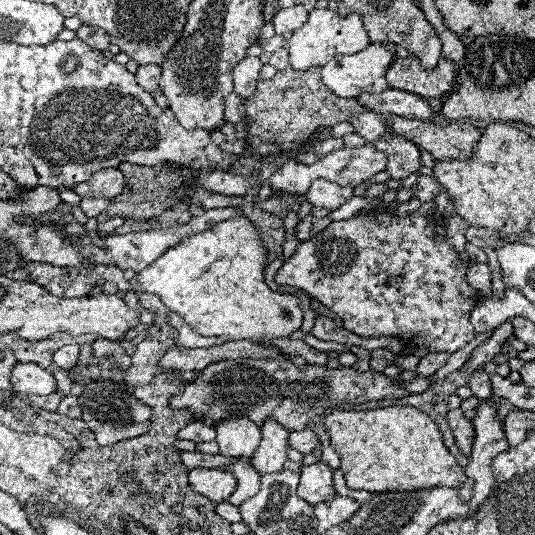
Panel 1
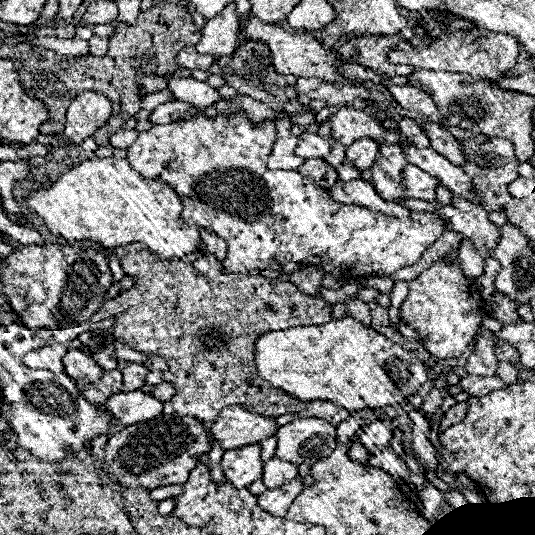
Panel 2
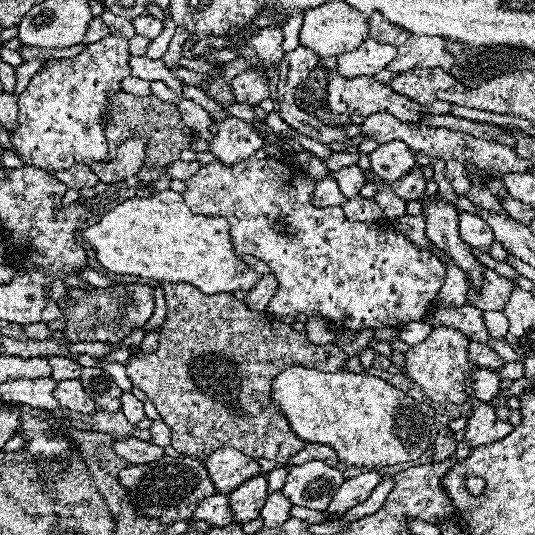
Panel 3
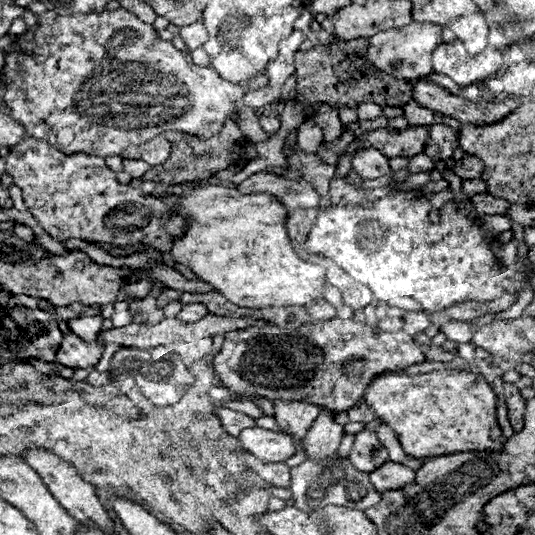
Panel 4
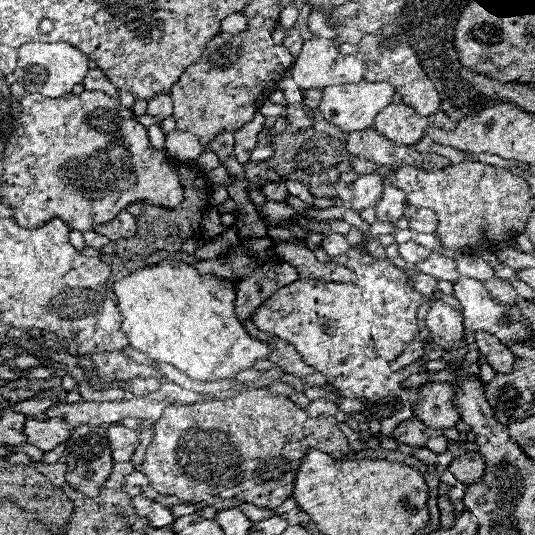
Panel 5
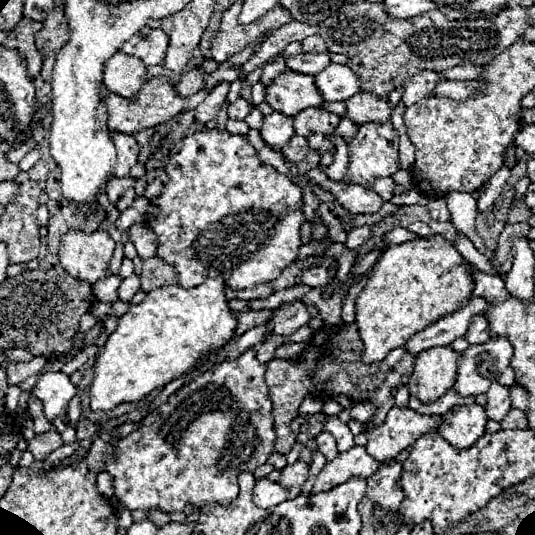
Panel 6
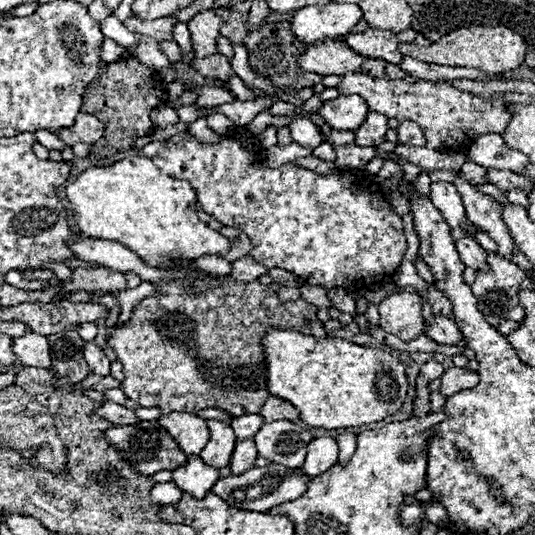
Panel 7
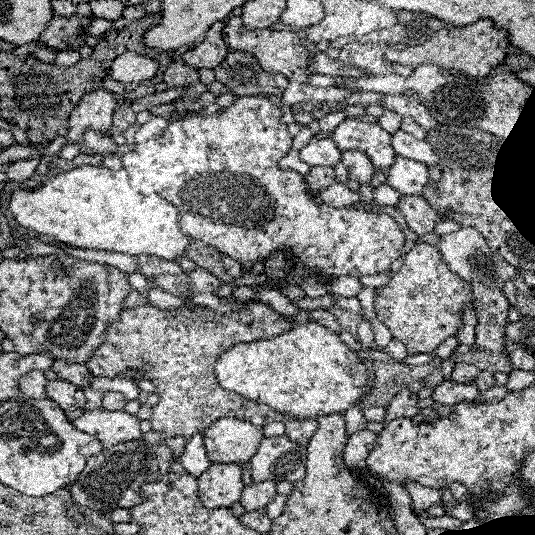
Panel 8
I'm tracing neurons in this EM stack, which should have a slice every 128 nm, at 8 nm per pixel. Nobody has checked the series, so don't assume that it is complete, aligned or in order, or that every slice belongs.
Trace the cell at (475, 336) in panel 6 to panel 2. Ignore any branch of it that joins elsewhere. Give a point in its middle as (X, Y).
(329, 410)

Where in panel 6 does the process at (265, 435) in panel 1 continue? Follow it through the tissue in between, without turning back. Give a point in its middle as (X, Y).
(499, 401)

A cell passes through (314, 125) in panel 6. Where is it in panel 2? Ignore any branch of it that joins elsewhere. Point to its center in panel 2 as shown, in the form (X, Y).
(362, 155)

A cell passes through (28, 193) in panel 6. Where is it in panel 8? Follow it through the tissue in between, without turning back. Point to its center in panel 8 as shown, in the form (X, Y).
(63, 34)

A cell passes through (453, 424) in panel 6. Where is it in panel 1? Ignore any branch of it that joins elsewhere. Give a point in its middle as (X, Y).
(238, 438)

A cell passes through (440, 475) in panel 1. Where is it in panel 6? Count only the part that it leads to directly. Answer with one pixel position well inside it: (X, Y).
(413, 285)

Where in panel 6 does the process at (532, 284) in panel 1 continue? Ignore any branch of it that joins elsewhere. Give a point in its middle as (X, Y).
(337, 83)

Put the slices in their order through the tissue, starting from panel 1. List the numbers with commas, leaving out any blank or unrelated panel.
1, 4, 5, 7, 3, 2, 8, 6

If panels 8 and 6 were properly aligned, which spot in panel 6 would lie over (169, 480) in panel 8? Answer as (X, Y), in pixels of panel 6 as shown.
(421, 459)

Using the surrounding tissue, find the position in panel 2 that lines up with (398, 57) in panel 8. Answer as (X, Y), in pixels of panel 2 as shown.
(403, 57)

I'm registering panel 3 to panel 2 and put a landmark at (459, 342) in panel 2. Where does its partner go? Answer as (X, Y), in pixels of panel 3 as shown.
(461, 392)

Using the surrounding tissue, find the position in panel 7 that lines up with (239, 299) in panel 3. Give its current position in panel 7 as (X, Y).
(204, 256)

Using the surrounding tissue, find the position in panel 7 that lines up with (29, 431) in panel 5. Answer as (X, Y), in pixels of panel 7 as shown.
(6, 344)

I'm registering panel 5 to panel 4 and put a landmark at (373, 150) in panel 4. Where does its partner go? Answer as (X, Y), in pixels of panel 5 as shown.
(334, 236)

